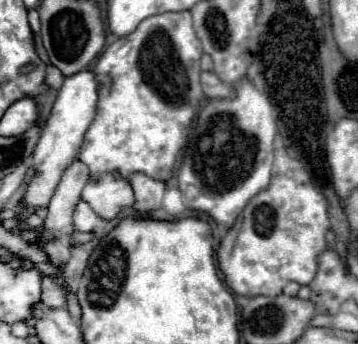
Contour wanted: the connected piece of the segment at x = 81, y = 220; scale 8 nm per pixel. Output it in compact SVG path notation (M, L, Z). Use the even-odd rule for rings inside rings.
M79 202L73 214L73 222L75 222L75 230L79 232L91 232L95 228L95 222L99 220L99 216L91 210L91 206L87 202Z

